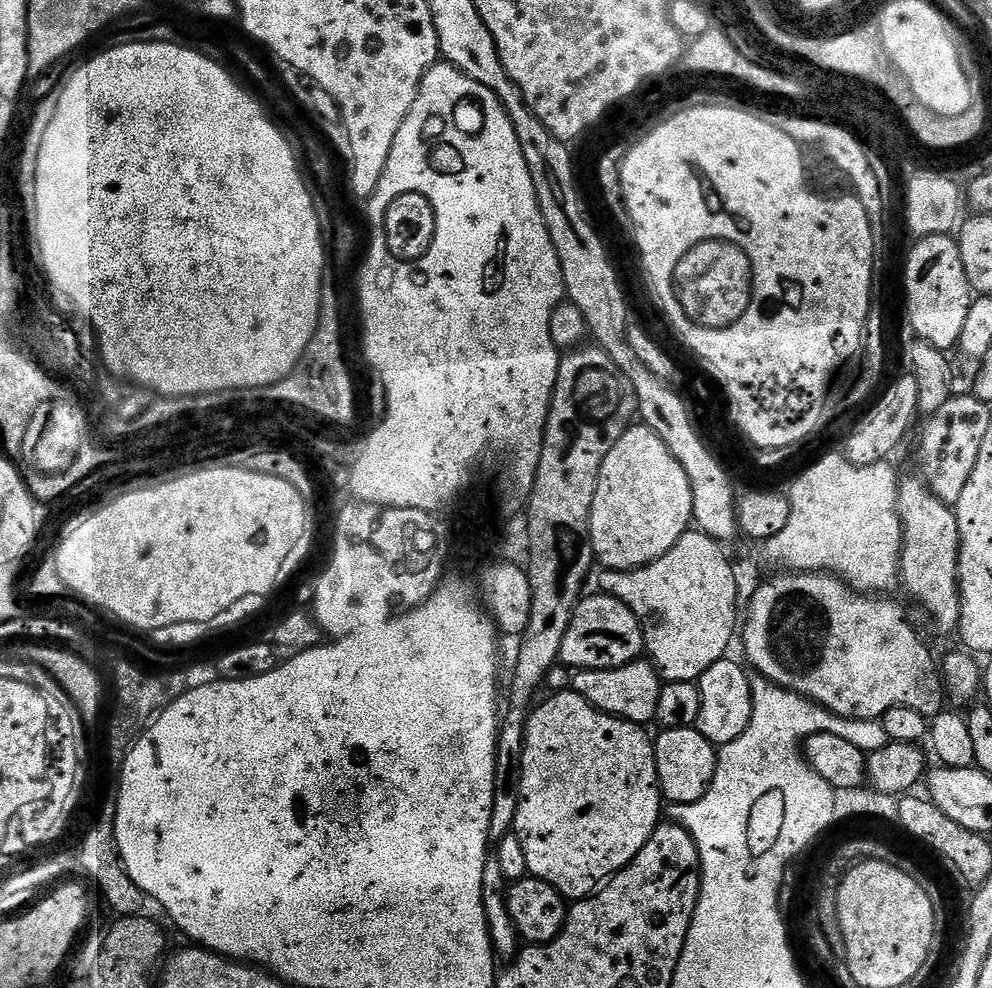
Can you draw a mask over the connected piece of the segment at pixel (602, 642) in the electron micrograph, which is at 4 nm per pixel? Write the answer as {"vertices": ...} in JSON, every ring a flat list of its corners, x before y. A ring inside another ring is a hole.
{"vertices":[[585,595,576,605,566,638,562,638,559,663,565,664,568,670,610,670,626,666,645,655,644,631,634,610,613,596,595,595]]}

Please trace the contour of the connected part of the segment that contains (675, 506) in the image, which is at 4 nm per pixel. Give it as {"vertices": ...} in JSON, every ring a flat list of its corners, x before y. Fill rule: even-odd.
{"vertices":[[629,426,622,438,606,454,606,462,598,478,598,490,594,494,594,506,590,514,590,534,592,535,592,554,597,561,604,563,608,570,627,570,641,568,666,554,693,523,692,491,686,470,670,454,666,442,658,438,649,428]]}

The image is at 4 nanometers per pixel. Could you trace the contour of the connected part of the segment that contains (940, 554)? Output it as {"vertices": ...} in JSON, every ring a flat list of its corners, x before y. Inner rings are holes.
{"vertices":[[923,479,899,481,900,493,896,509,904,529,904,547,900,549,899,583,928,612,932,624,948,636,960,627,960,579,958,578,958,554,960,535,955,511,943,504,925,486]]}

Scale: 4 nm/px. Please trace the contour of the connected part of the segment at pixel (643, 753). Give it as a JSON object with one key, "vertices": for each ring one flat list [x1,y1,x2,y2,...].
{"vertices":[[571,690,560,692,552,696,540,709,533,711,528,717,528,727,524,729,526,750,522,754,522,790,518,798,518,814,514,834,518,842,522,842,522,851,526,853,526,866,535,879,554,886,564,895,565,901,575,902,584,900,597,891,605,882,612,879,616,873,621,872,629,862,646,846,650,834,654,834,657,824,662,820,662,793,658,782,656,769,656,746,653,737,647,736,645,729,638,724,631,724,628,720,619,720,617,716,608,716,598,712,591,704,586,702,579,694]]}

